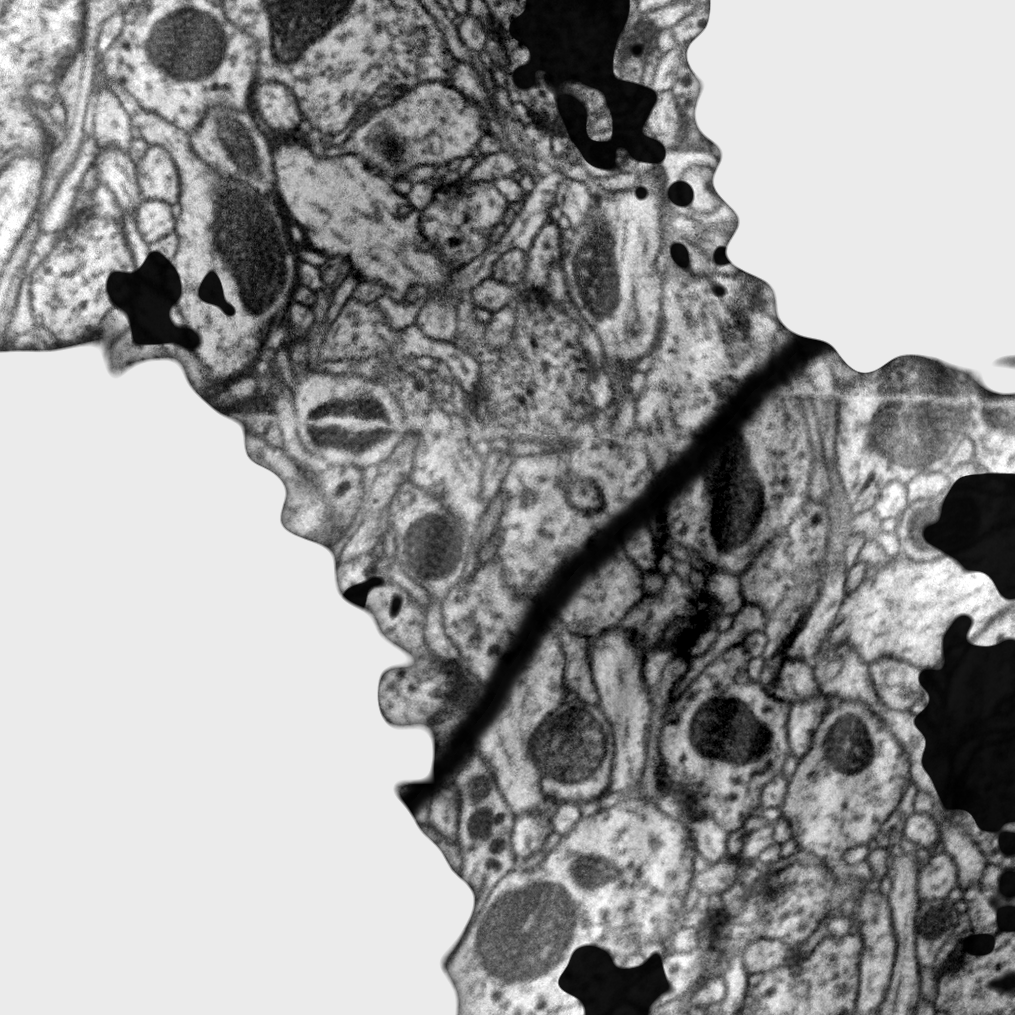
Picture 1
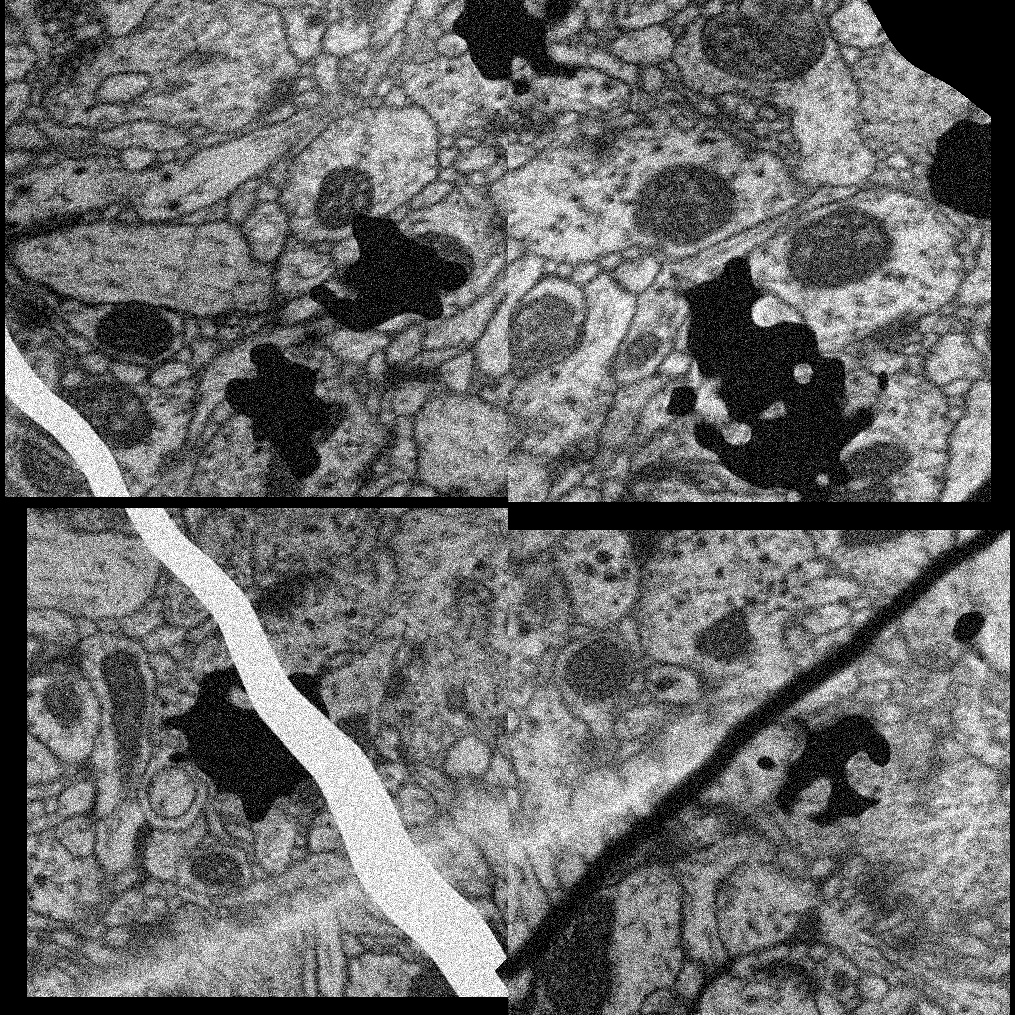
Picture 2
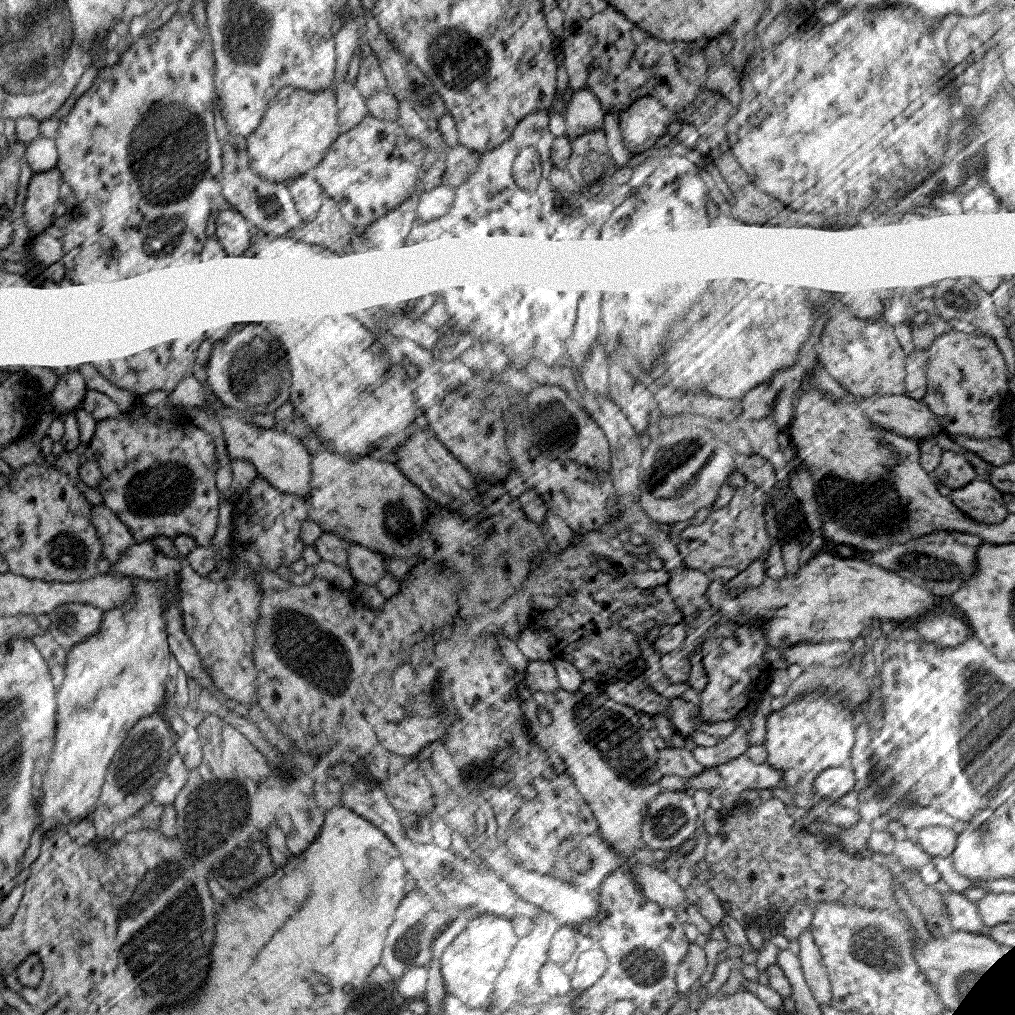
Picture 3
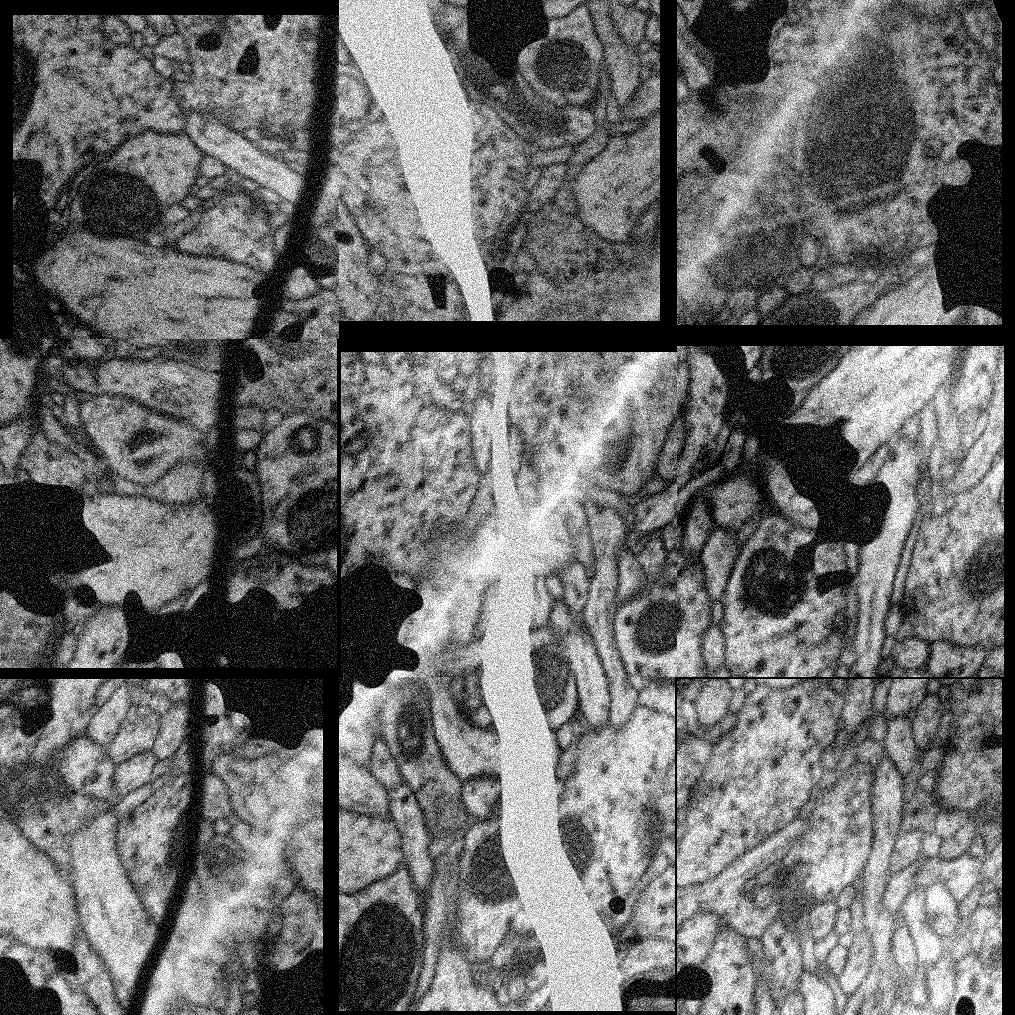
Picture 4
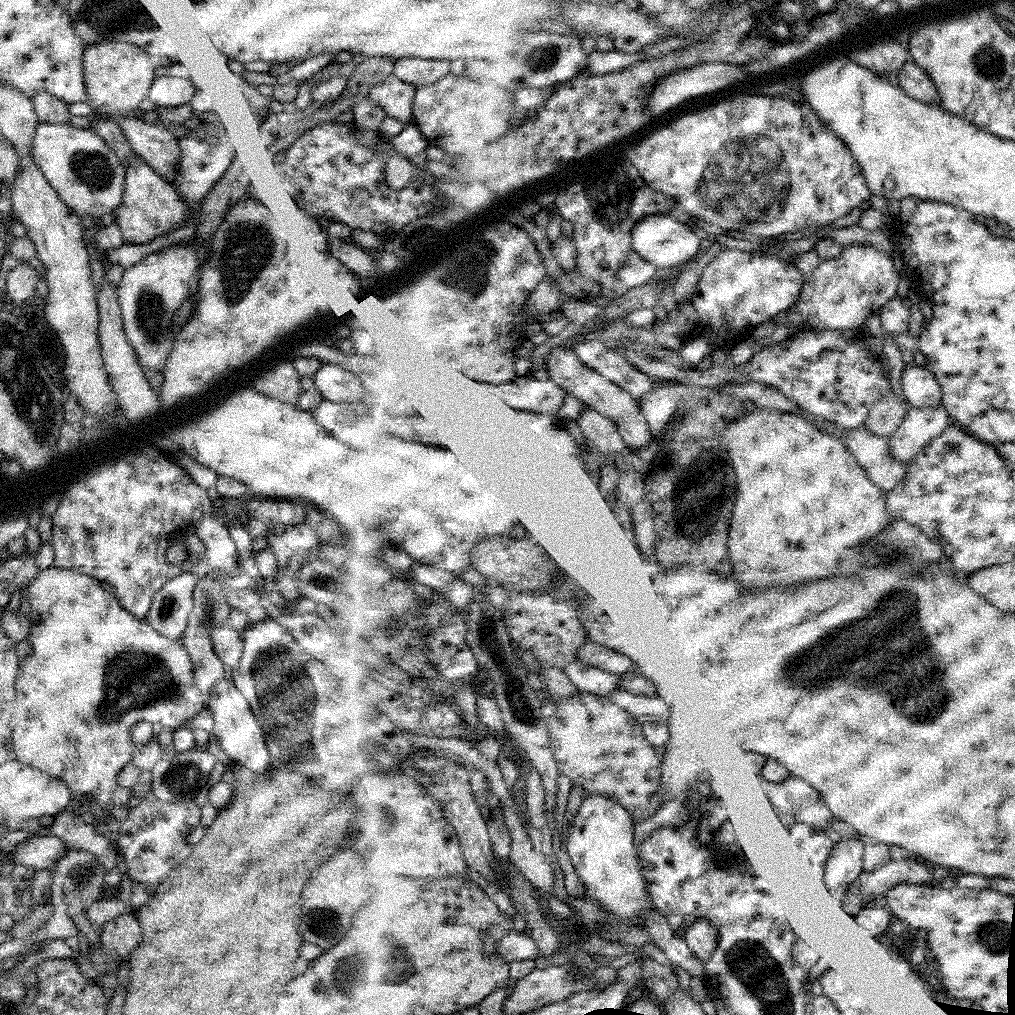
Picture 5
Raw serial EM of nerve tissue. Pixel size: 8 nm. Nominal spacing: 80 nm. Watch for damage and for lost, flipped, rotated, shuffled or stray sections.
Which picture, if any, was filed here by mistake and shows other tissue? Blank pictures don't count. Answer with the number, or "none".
5

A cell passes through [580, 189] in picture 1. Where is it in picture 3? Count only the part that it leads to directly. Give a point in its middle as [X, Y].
[679, 762]

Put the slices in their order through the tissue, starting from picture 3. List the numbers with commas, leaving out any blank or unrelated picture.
3, 1, 2, 4

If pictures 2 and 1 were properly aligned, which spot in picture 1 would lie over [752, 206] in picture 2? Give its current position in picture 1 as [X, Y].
[469, 967]

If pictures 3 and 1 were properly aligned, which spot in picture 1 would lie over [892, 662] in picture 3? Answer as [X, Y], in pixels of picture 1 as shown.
[339, 113]

